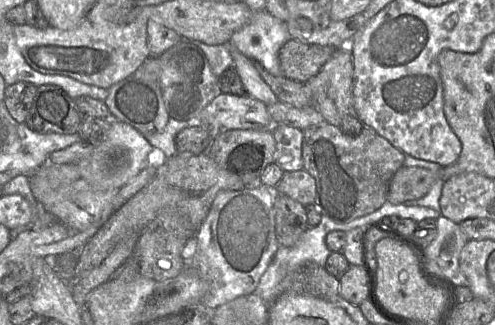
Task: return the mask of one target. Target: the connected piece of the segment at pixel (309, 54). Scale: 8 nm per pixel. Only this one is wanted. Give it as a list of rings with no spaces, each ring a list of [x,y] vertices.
[[[290,39],[279,52],[282,74],[287,79],[306,84],[321,71],[336,49]]]

